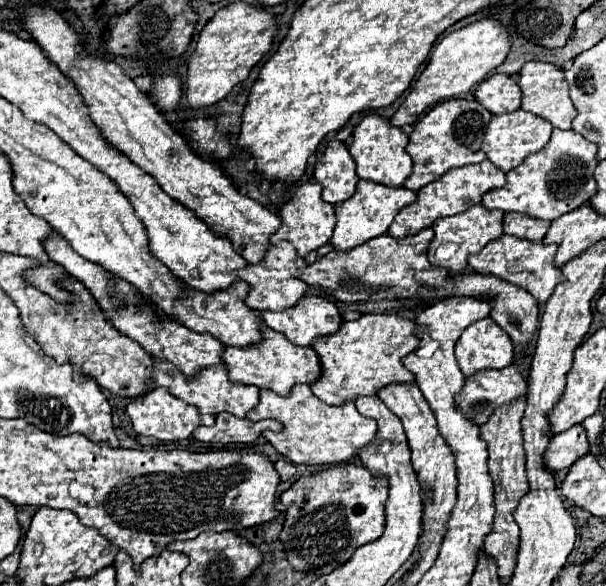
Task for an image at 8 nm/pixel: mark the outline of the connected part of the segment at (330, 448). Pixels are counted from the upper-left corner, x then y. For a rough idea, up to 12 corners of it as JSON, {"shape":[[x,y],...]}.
{"shape":[[261,389],[247,417],[291,463],[345,465],[377,435],[355,403]]}

